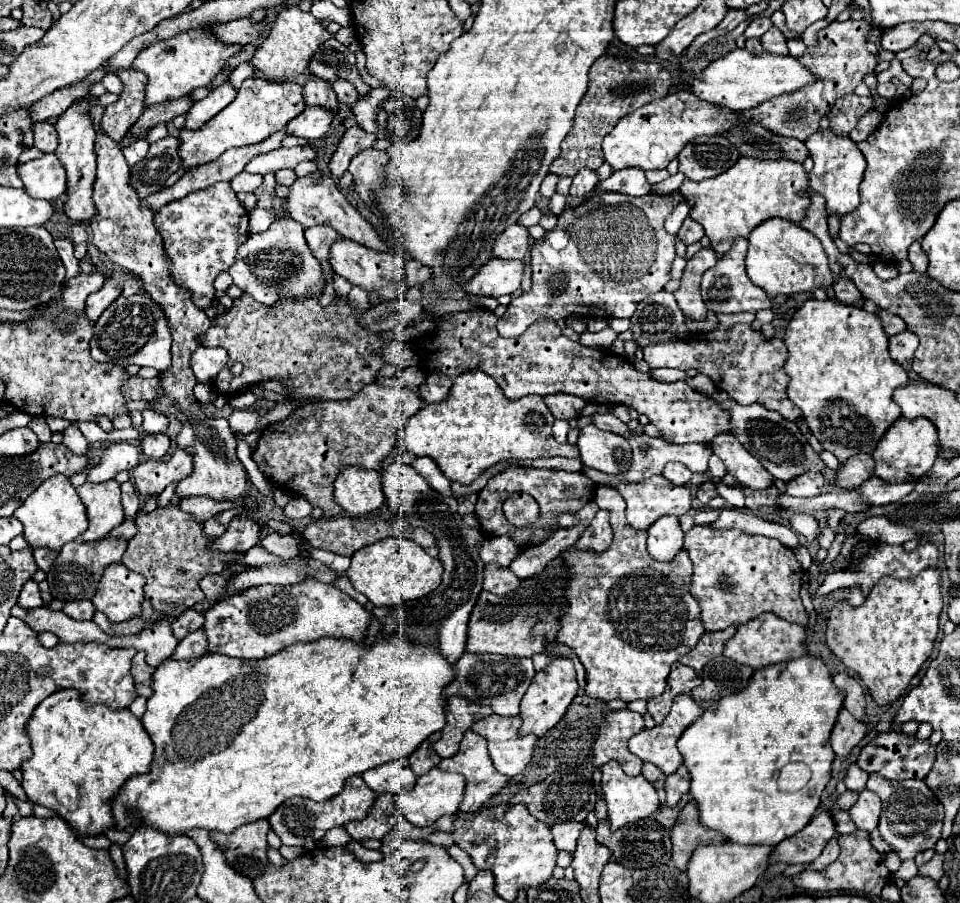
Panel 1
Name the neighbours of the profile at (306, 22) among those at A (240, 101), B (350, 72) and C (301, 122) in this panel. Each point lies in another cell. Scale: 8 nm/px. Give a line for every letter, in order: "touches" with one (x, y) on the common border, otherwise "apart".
A: touches (272, 79)
B: touches (316, 51)
C: apart

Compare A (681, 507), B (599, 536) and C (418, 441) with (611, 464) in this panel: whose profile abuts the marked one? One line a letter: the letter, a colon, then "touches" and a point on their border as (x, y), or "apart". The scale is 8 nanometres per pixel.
A: touches (600, 470)
B: apart
C: touches (578, 450)

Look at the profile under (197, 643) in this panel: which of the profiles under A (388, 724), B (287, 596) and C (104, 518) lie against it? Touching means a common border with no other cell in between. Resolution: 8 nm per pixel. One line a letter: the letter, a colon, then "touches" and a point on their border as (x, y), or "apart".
A: touches (187, 660)
B: touches (205, 639)
C: apart

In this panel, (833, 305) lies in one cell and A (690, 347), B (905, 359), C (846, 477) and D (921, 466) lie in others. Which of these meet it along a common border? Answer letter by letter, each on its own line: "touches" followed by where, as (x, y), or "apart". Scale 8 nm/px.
A: touches (789, 379)
B: touches (892, 357)
C: touches (856, 454)
D: touches (884, 433)

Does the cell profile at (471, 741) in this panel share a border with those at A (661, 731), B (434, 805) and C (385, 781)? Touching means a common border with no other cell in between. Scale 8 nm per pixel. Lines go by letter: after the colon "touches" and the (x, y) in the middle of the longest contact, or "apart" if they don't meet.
A: apart
B: touches (464, 780)
C: apart

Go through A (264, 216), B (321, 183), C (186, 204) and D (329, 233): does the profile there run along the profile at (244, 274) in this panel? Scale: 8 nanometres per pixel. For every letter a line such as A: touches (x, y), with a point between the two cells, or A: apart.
A: touches (271, 209)
B: touches (291, 216)
C: touches (236, 251)
D: touches (308, 246)

